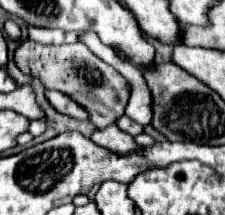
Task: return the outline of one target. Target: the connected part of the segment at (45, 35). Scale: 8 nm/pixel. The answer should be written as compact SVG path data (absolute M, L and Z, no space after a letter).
M27 25L27 31L29 31L29 39L39 41L39 43L53 43L53 45L75 43L77 35L79 35L75 31L73 33L65 33L61 29L45 29L45 27L35 27L35 25Z

